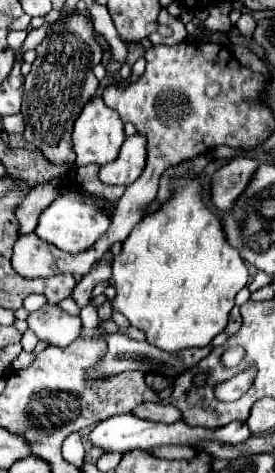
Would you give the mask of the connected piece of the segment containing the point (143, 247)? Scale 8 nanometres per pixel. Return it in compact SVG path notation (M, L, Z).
M172 178L174 194L156 214L142 218L122 244L122 252L114 258L114 274L110 284L116 288L112 308L122 312L128 322L146 334L146 342L166 352L182 348L204 348L212 338L224 332L234 296L246 286L248 270L236 248L226 244L220 218L202 200L198 178Z

